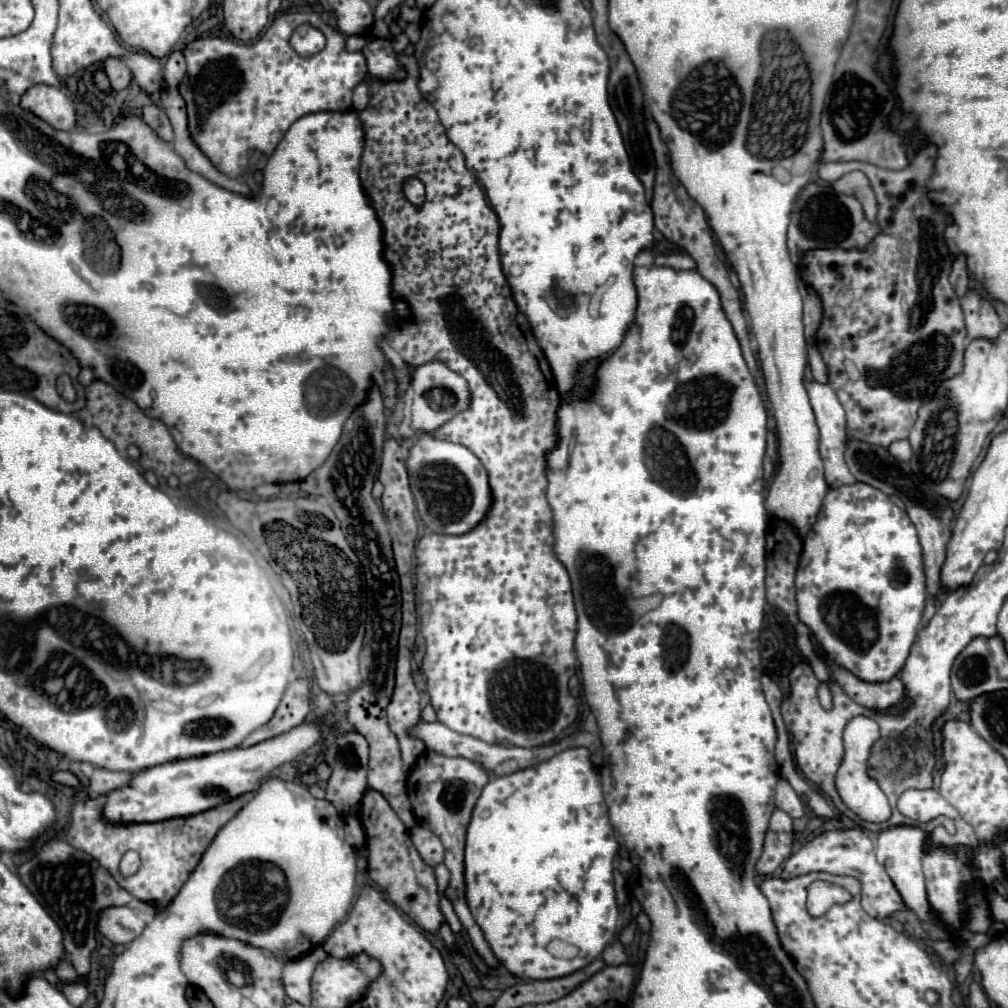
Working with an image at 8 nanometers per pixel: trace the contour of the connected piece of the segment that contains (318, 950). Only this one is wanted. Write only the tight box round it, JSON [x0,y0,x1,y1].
[283,947,329,1005]

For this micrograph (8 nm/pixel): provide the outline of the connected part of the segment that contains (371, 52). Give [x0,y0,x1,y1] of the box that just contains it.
[361,39,405,79]

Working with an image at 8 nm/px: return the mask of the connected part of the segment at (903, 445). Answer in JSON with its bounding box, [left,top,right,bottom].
[889,439,913,461]

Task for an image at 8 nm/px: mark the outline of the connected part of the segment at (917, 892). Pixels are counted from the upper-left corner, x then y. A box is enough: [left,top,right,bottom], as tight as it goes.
[877,827,939,923]

